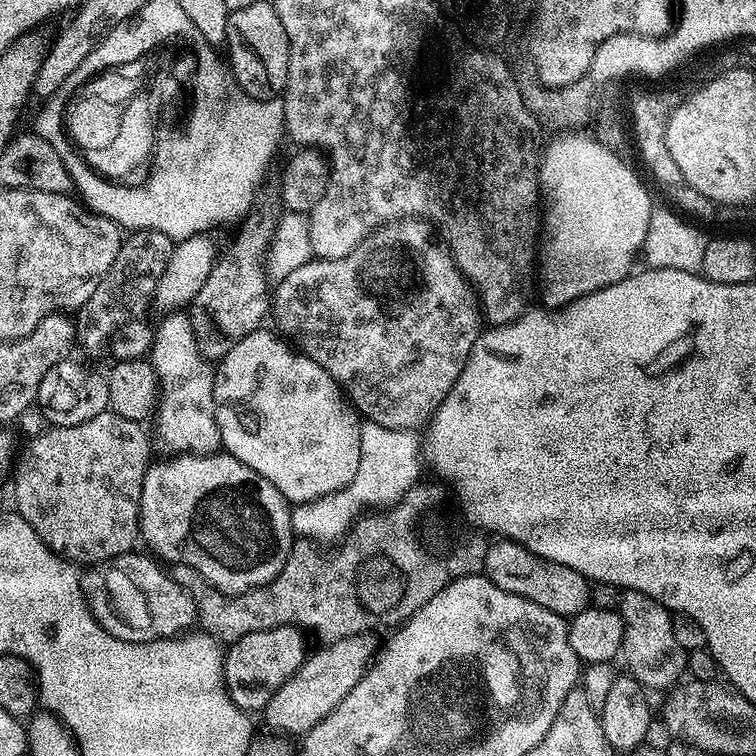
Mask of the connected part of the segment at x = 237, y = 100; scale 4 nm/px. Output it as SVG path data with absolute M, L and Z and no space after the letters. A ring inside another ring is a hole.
M74 70L54 95L43 101L38 131L58 150L58 158L66 162L75 191L80 191L79 199L89 211L114 221L121 229L161 232L173 242L207 233L215 220L243 217L261 187L260 179L272 160L278 136L283 135L283 99L252 100L236 94L232 100L232 120L224 120L227 106L220 97L206 92L196 127L170 146L157 148L155 171L148 180L134 188L108 189L107 184L98 181L90 166L72 156L72 148L60 136L60 104L64 104L64 95L71 90L72 83L80 81L80 72Z

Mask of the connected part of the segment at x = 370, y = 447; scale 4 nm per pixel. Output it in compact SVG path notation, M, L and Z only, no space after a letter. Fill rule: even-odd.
M371 422L360 426L360 461L358 474L342 490L309 504L297 504L292 508L292 530L297 537L314 542L336 540L347 533L354 521L365 510L380 510L397 504L421 479L420 440L415 431L394 430Z

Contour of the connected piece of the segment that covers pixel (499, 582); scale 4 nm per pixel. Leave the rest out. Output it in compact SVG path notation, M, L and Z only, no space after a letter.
M496 538L489 543L483 575L487 576L490 582L494 582L498 590L518 594L538 606L546 606L546 610L565 618L576 616L590 607L592 589L588 577L578 574L578 570L570 570L570 566L550 562L526 550L524 544L513 540Z

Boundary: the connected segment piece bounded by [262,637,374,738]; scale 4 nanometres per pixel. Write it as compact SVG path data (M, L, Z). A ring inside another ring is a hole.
M359 637L337 640L333 644L320 646L313 656L311 653L304 665L285 684L278 686L278 690L262 710L262 717L264 716L272 731L269 733L300 738L305 732L318 726L318 722L322 722L322 718L326 718L326 714L330 714L330 710L334 710L334 706L338 706L338 702L342 702L342 698L346 698L346 694L350 694L354 686L358 686L358 682L368 671L374 648L366 641L367 639Z

